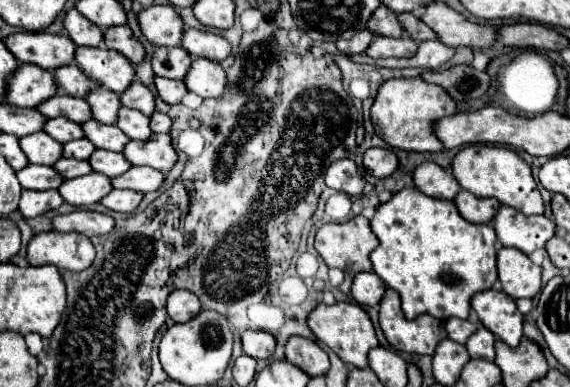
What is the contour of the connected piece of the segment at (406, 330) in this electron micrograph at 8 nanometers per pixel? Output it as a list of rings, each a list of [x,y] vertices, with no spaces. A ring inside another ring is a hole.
[[[386,289],[380,301],[380,327],[396,351],[418,355],[434,355],[436,345],[446,337],[444,321],[432,315],[406,319],[400,307],[400,295],[394,289]]]

